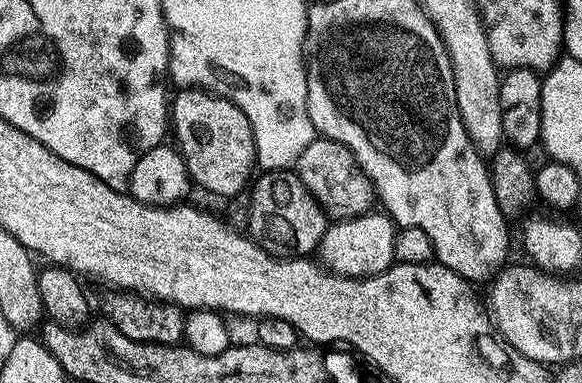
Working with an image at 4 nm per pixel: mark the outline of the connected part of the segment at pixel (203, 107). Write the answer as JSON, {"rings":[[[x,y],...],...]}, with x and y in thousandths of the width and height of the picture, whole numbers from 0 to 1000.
{"rings":[[[311,230],[302,240],[304,258],[299,266],[296,258],[294,266],[294,339],[304,347],[302,379],[308,384],[311,415],[318,420],[318,436],[325,444],[326,467],[337,483],[340,475],[356,504],[375,507],[380,517],[393,517],[399,507],[411,504],[414,493],[419,499],[430,483],[442,410],[442,381],[435,373],[435,337],[424,303],[418,303],[418,292],[400,266],[356,235]]]}

